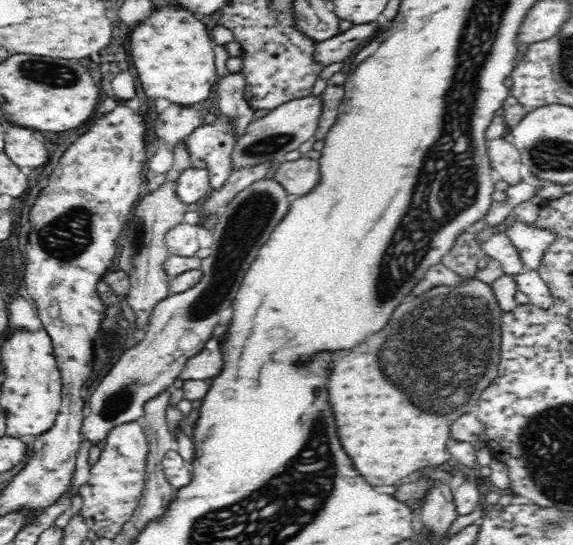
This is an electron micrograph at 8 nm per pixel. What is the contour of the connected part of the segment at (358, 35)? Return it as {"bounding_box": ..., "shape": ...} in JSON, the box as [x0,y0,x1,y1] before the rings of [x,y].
{"bounding_box":[313,21,380,67],"shape":[[[376,21],[351,26],[350,29],[330,39],[317,42],[313,51],[314,61],[321,67],[341,63],[358,51],[380,28]]]}

